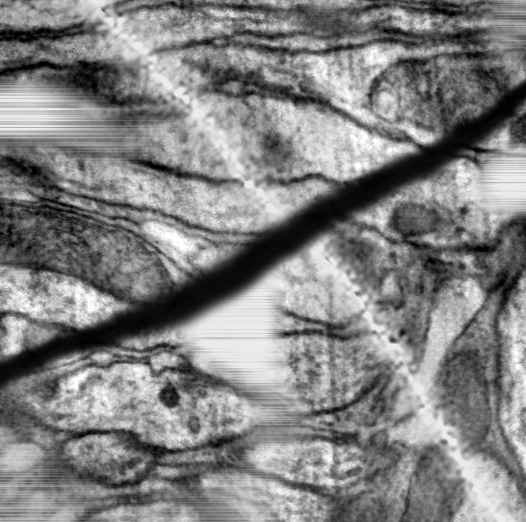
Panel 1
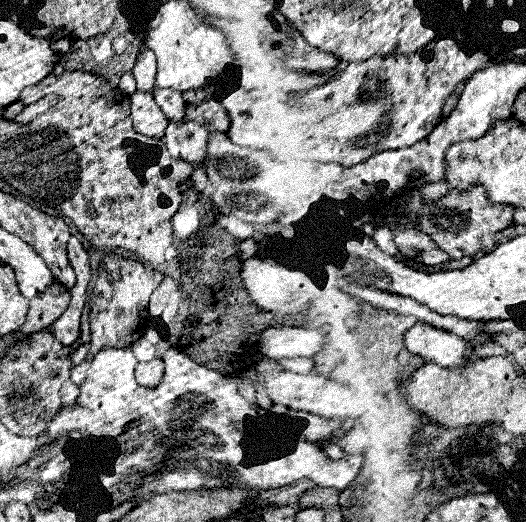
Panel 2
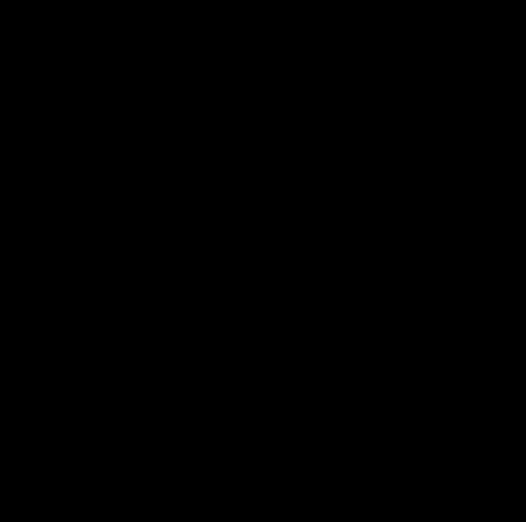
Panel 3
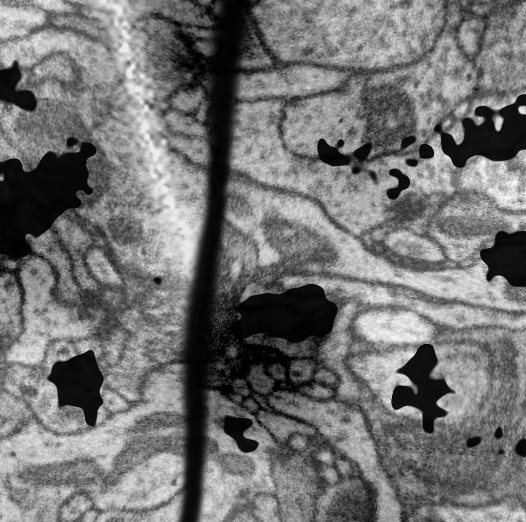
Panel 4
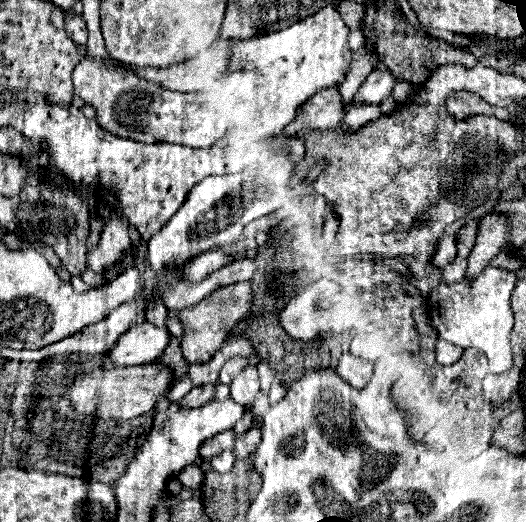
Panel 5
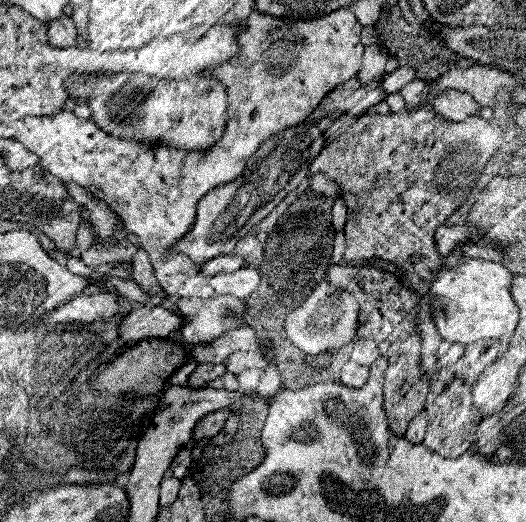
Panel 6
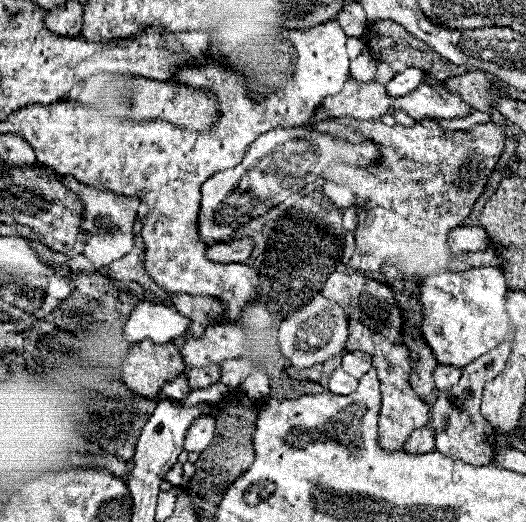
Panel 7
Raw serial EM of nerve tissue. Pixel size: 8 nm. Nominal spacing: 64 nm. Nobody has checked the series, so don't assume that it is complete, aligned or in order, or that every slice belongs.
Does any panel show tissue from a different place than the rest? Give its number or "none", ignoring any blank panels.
1

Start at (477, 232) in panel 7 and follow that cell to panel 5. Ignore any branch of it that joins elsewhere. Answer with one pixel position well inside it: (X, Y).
(446, 254)

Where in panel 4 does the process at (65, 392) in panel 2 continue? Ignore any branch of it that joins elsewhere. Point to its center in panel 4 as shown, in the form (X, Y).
(115, 403)

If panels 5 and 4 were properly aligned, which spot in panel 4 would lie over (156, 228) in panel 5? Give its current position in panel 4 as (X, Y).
(350, 234)

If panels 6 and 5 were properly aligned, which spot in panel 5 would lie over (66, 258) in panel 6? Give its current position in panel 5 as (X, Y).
(76, 283)

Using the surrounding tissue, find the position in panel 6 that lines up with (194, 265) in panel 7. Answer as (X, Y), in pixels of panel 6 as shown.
(201, 273)

